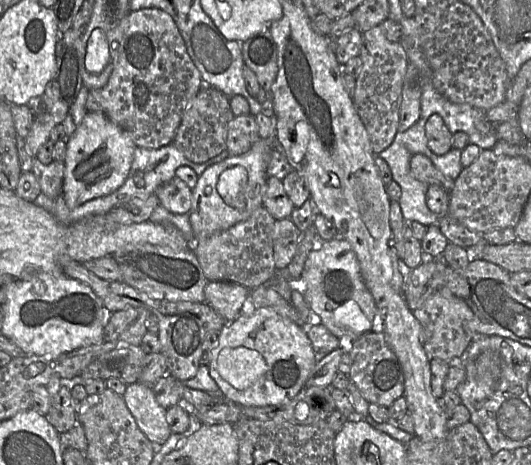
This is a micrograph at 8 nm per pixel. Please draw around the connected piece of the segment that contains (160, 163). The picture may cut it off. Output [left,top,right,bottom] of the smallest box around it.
[34,144,230,224]

